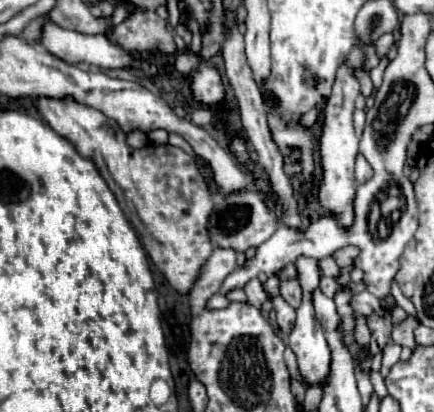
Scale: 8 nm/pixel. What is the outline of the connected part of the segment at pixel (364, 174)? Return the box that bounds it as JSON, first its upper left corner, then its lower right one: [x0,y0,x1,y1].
[355,153,373,185]

